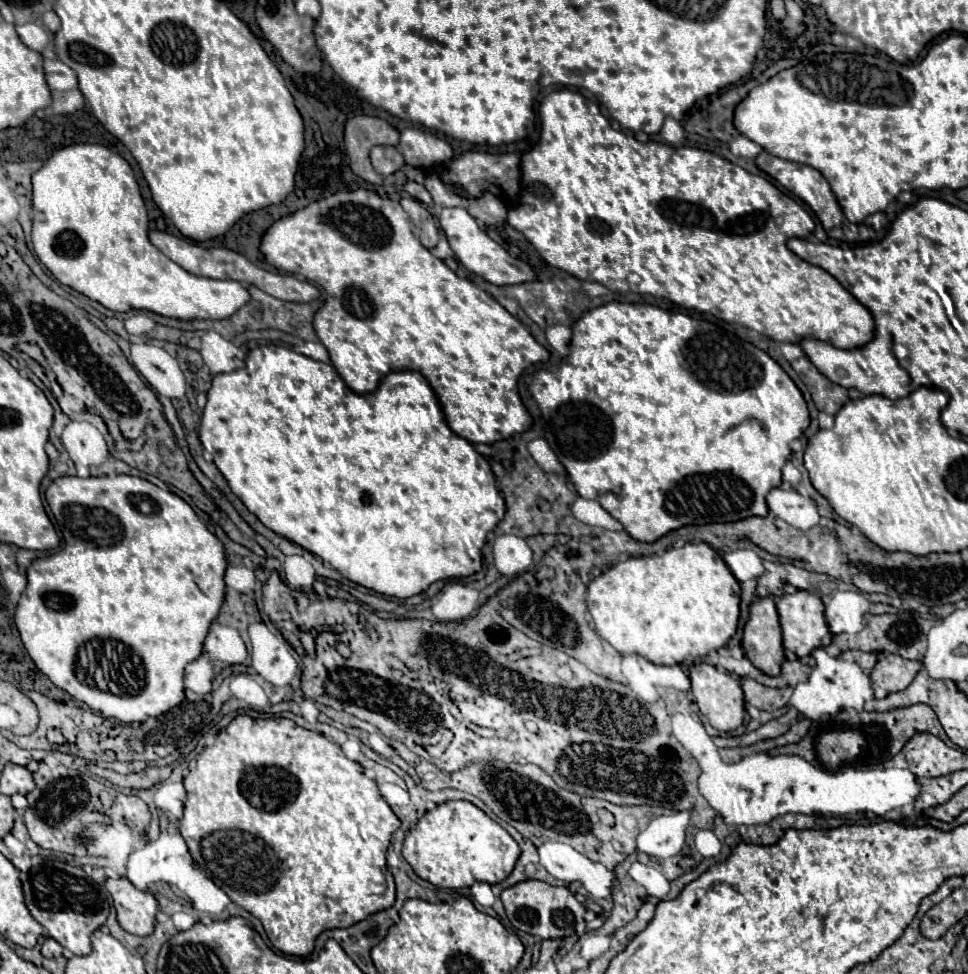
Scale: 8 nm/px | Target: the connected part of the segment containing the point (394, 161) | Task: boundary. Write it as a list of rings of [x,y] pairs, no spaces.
[[[375,146],[371,150],[371,164],[375,168],[375,172],[389,176],[393,172],[397,172],[399,168],[405,166],[403,156],[397,152],[395,146]]]

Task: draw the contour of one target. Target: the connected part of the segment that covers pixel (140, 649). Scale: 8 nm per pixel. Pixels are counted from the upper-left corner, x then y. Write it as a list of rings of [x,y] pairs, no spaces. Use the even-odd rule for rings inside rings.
[[[63,476],[51,482],[51,486],[45,492],[45,498],[51,506],[51,512],[57,520],[57,526],[61,528],[65,546],[57,551],[44,555],[27,568],[27,590],[25,596],[21,596],[17,610],[15,610],[15,624],[21,634],[23,646],[35,666],[61,690],[69,692],[75,700],[85,702],[91,710],[115,718],[119,722],[145,722],[149,716],[165,714],[167,710],[181,704],[185,698],[183,694],[183,670],[189,662],[193,662],[201,654],[203,640],[207,636],[209,624],[219,614],[219,608],[223,604],[225,596],[225,582],[223,574],[227,568],[227,560],[223,554],[223,544],[217,540],[215,534],[211,534],[205,524],[197,518],[193,508],[179,498],[177,494],[169,490],[161,490],[159,486],[137,478],[137,476]]]

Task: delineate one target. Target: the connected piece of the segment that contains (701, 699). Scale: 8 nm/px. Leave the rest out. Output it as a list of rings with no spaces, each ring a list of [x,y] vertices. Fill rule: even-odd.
[[[695,664],[689,666],[689,678],[691,678],[691,692],[693,692],[693,700],[697,702],[701,714],[709,720],[709,724],[717,730],[729,732],[735,730],[743,724],[743,690],[739,686],[737,680],[733,680],[729,674],[719,672],[715,666],[711,664]]]

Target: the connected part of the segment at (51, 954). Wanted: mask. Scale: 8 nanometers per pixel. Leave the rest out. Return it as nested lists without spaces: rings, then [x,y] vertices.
[[[45,938],[43,946],[41,946],[41,954],[45,958],[57,958],[57,956],[61,956],[61,952],[63,952],[63,946],[59,942],[55,942],[53,938]]]

